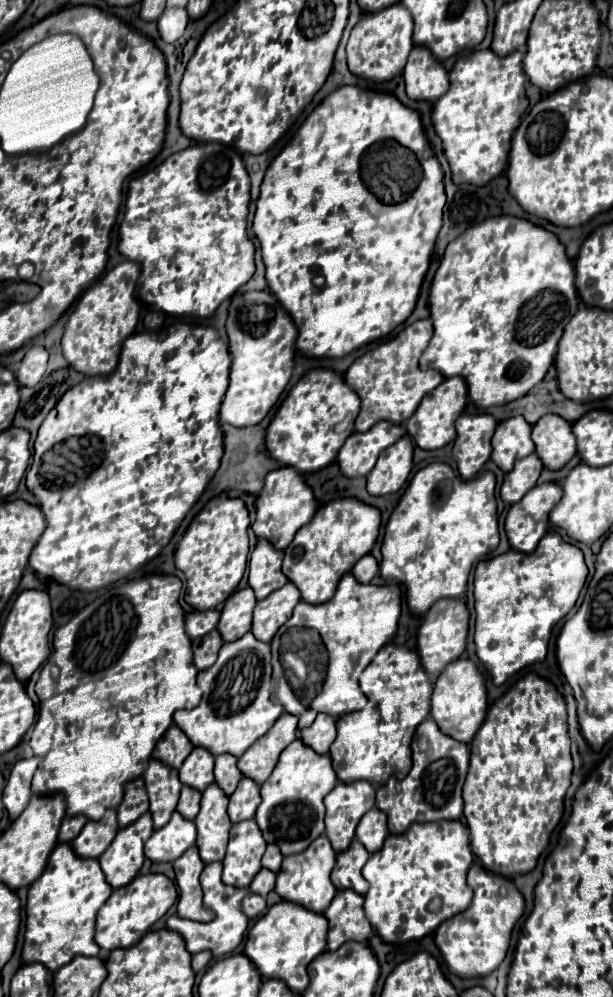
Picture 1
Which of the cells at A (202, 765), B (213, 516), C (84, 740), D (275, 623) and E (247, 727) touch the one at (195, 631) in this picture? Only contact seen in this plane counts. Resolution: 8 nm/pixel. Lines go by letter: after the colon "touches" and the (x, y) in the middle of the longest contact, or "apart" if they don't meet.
A: apart
B: touches (204, 610)
C: touches (185, 629)
D: apart
E: apart

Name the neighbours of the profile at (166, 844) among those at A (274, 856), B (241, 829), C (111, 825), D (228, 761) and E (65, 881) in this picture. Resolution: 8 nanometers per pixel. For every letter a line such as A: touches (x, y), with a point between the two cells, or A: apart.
A: apart
B: apart
C: apart
D: apart
E: apart

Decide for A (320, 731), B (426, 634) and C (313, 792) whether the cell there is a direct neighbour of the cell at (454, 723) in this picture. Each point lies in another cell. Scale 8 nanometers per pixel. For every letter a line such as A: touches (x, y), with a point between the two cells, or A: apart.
A: apart
B: touches (447, 664)
C: apart

